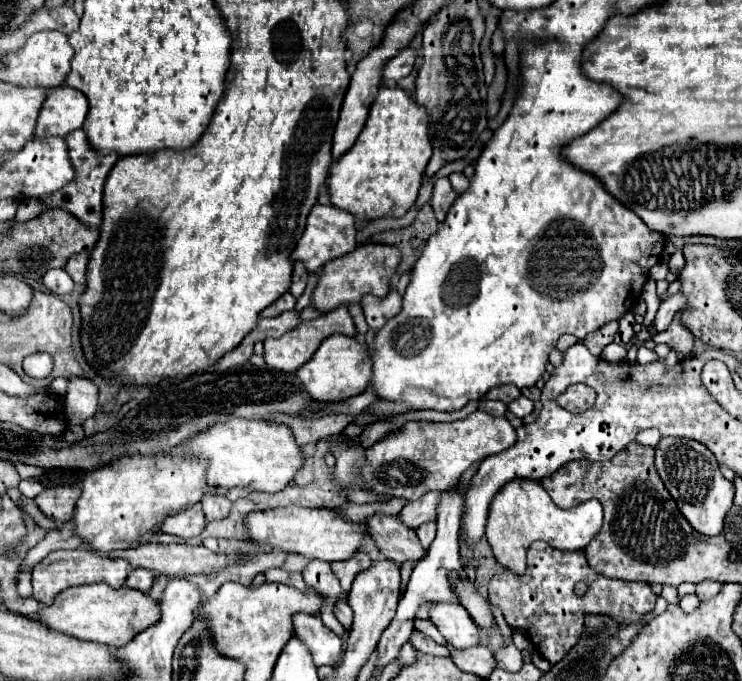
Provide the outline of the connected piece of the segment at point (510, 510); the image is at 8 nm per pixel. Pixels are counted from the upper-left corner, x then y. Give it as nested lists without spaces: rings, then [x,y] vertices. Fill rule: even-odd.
[[[510,480],[498,490],[492,500],[488,522],[486,522],[486,540],[494,552],[494,558],[508,570],[516,574],[524,574],[526,570],[526,550],[532,542],[544,540],[552,548],[558,550],[584,550],[584,546],[596,536],[602,528],[602,504],[598,500],[582,502],[574,508],[562,510],[558,508],[548,492],[536,480]]]

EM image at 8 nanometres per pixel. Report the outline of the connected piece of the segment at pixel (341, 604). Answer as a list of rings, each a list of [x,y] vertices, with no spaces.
[[[340,598],[340,600],[336,602],[336,606],[334,606],[334,616],[340,620],[340,624],[342,624],[346,630],[350,630],[350,626],[352,626],[352,608],[348,606],[346,598]]]

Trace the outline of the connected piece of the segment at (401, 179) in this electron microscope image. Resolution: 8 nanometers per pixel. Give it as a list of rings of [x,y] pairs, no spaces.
[[[382,86],[358,140],[330,166],[328,192],[332,206],[364,220],[404,216],[416,202],[430,156],[426,108],[416,106],[402,88]]]

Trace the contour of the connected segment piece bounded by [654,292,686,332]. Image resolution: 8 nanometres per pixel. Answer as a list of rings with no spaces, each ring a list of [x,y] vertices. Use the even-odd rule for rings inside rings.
[[[680,292],[674,294],[674,296],[670,296],[668,300],[664,300],[664,302],[660,304],[660,310],[658,310],[656,320],[654,320],[656,332],[664,332],[664,330],[670,326],[674,314],[676,314],[684,304],[686,304],[686,298],[684,298]]]

